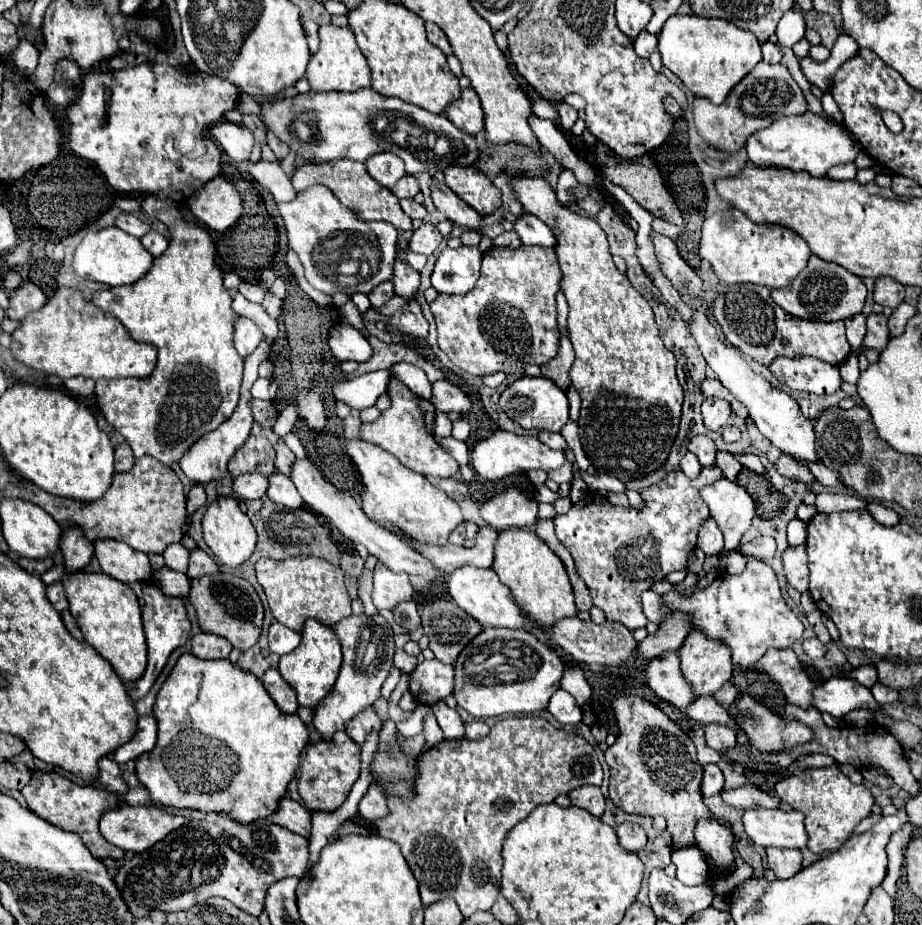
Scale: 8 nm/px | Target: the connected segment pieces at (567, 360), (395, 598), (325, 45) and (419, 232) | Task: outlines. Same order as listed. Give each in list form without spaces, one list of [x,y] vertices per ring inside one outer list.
[[[561,337],[561,349],[559,353],[555,355],[555,359],[551,359],[549,363],[541,365],[541,373],[551,379],[553,383],[557,383],[567,399],[569,399],[569,405],[571,405],[571,419],[577,421],[579,417],[579,407],[581,407],[581,397],[577,393],[577,389],[571,385],[571,379],[569,379],[569,367],[573,363],[573,347],[571,347],[571,341],[567,337]]]
[[[377,563],[373,569],[373,603],[381,609],[393,609],[399,601],[409,601],[413,595],[409,577],[391,573],[383,563]]]
[[[323,25],[319,27],[319,39],[319,51],[311,55],[311,61],[307,65],[307,81],[311,85],[311,91],[355,91],[361,87],[369,87],[371,71],[349,27],[341,29],[335,25]]]
[[[423,223],[421,227],[417,227],[413,231],[413,237],[409,241],[409,249],[421,255],[431,255],[439,245],[441,245],[443,237],[437,231],[437,227],[433,223]]]

